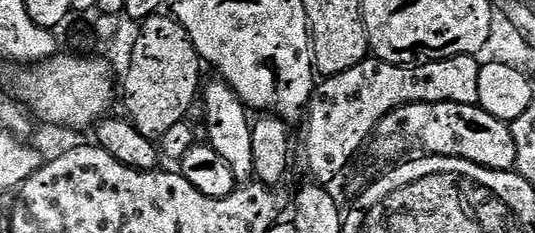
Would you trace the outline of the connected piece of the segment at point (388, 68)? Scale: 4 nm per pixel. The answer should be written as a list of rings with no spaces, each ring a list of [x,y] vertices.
[[[460,55],[438,63],[418,63],[416,66],[401,67],[397,63],[384,63],[376,57],[366,57],[359,65],[338,75],[322,78],[316,84],[313,97],[309,100],[305,123],[305,159],[314,180],[329,185],[349,167],[349,162],[361,151],[365,142],[374,138],[378,125],[395,109],[408,103],[471,103],[479,97],[479,73],[481,63],[474,56]]]

